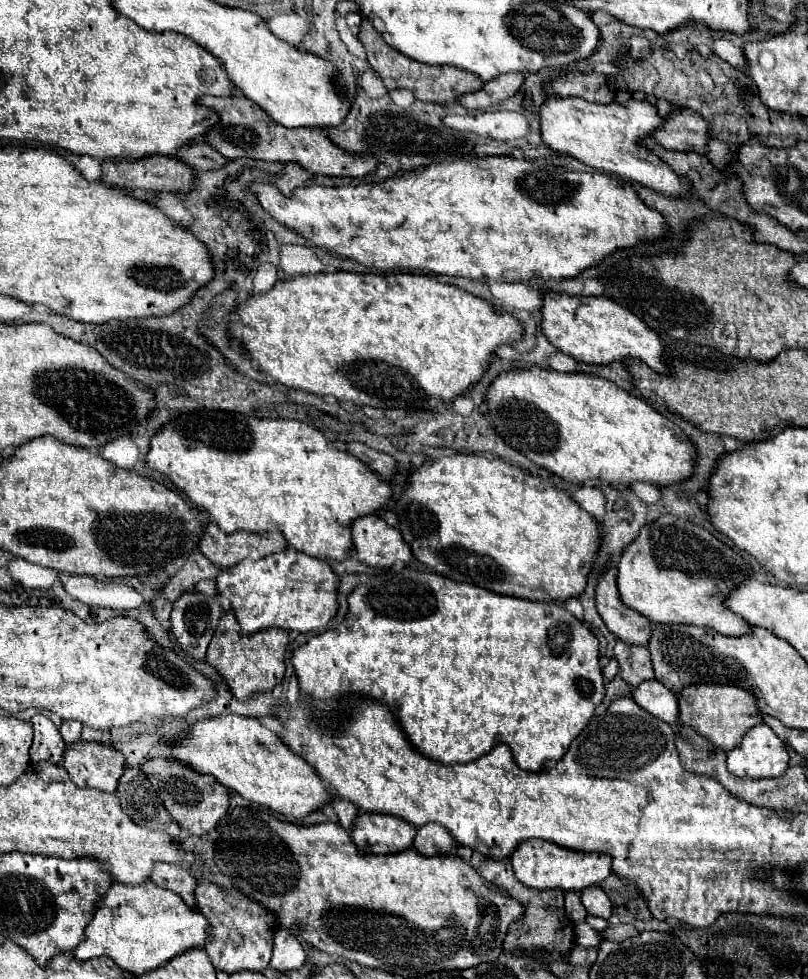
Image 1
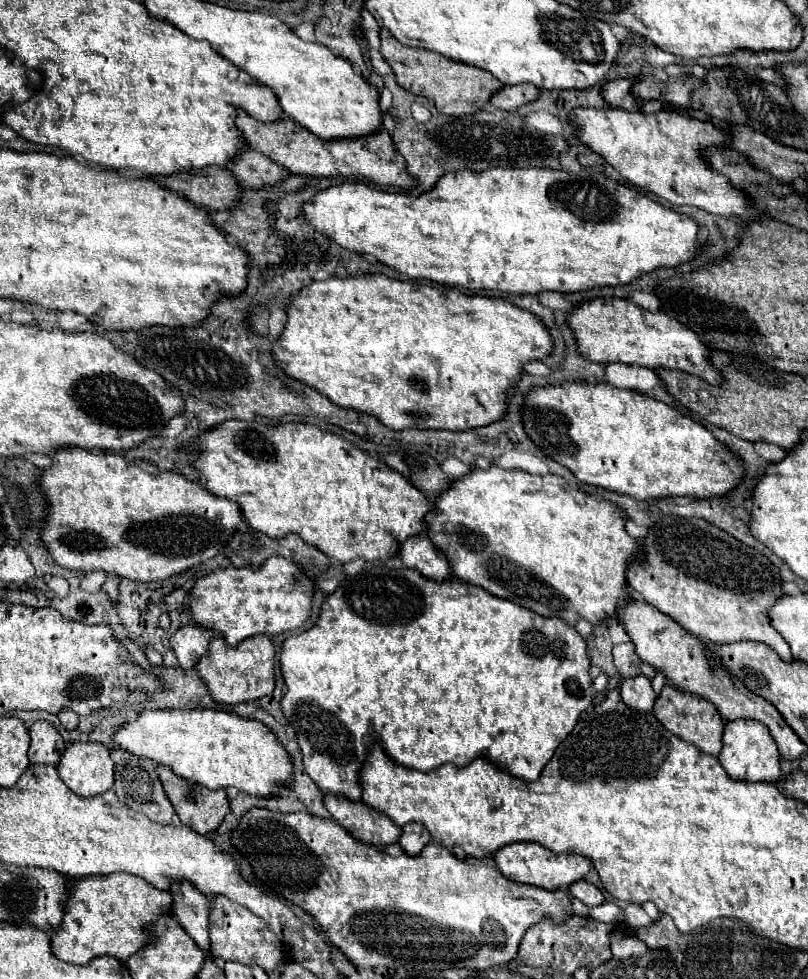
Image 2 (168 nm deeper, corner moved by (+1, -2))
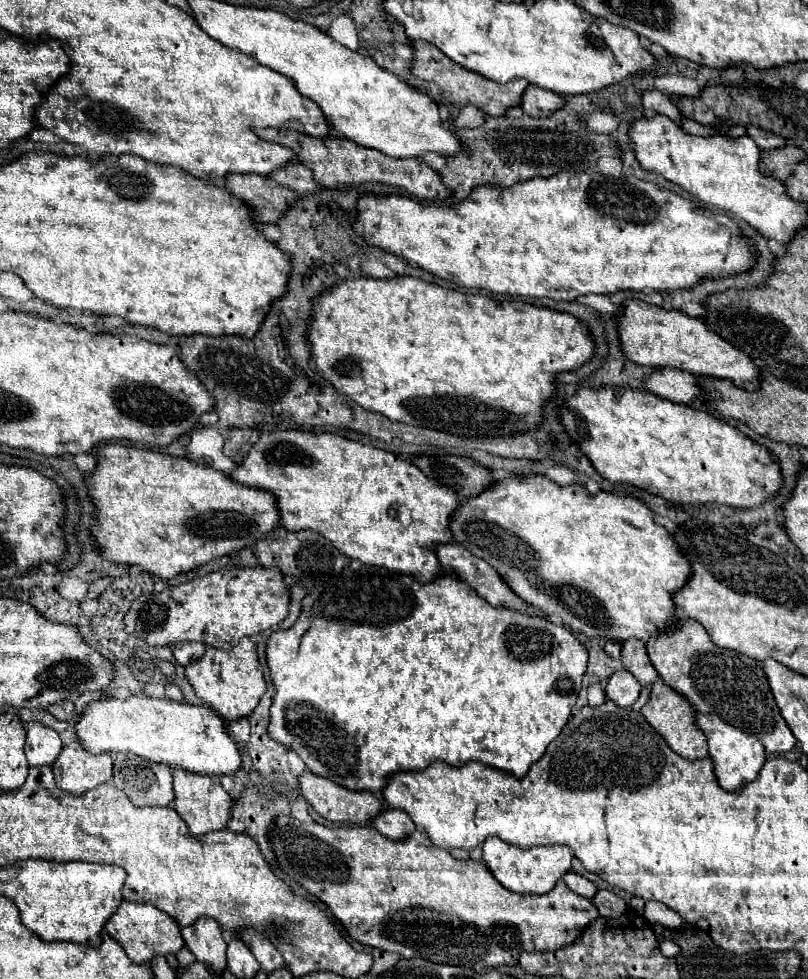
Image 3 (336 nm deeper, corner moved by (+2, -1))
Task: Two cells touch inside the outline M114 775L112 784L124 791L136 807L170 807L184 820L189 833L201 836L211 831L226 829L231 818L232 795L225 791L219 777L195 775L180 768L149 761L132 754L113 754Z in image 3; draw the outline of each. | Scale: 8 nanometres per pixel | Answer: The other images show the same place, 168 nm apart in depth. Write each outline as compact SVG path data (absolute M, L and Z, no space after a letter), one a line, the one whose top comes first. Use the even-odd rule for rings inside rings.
M113 754L114 775L112 784L124 791L136 807L170 807L174 803L171 767L149 761L132 754Z
M171 768L173 777L174 803L176 813L184 820L189 833L201 836L211 831L226 829L226 823L231 818L231 803L235 801L232 795L225 791L220 784L219 777L195 775L180 768Z

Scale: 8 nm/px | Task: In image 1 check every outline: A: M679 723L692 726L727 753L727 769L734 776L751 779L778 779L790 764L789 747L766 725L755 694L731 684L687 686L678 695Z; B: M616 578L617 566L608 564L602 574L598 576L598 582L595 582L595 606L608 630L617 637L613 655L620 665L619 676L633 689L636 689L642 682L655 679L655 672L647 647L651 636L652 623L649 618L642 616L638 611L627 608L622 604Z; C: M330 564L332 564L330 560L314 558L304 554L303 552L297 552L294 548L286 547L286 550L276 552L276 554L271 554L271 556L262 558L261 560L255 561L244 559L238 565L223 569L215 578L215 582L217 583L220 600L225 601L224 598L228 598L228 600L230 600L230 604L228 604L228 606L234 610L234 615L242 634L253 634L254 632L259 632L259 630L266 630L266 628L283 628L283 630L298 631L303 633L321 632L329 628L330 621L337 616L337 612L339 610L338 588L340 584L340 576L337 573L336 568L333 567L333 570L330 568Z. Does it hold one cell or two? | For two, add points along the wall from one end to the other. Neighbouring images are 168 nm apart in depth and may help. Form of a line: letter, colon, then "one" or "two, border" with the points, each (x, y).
A: two, border (764, 723), (754, 725), (743, 736), (741, 741), (727, 753)
B: two, border (617, 639), (619, 638), (628, 643), (646, 645)
C: one

